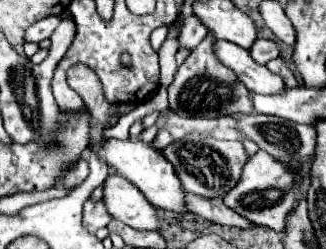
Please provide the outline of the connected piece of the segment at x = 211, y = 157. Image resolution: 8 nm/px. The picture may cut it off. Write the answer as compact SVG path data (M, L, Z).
M189 136L185 140L173 142L163 150L163 154L173 164L181 186L187 188L187 192L193 192L205 198L223 196L223 192L229 192L231 186L235 186L235 180L239 180L239 172L247 160L247 154L241 142L201 138L201 136Z

